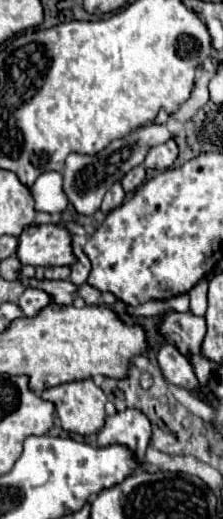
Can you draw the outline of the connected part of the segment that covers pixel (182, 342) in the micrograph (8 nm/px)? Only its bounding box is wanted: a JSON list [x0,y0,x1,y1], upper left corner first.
[159,311,207,355]

